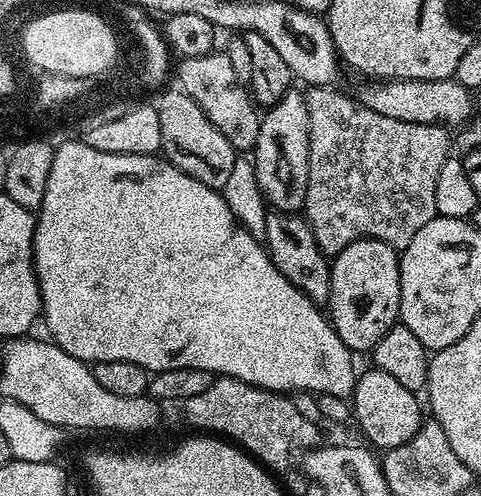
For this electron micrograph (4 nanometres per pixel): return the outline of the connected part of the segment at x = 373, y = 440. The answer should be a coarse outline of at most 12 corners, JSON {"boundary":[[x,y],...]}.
{"boundary":[[369,367],[351,417],[370,446],[388,451],[419,431],[418,394]]}

